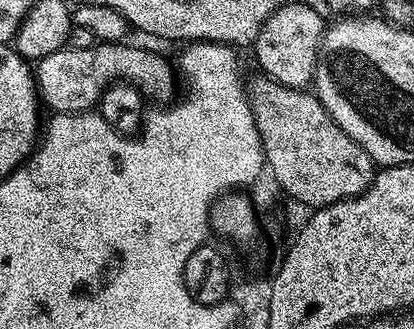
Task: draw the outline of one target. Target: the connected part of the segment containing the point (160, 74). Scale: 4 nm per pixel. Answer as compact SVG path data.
M97 43L94 47L89 47L87 51L78 51L77 49L69 49L67 47L59 49L58 51L54 51L54 55L46 55L42 60L35 62L34 65L34 76L36 79L36 92L43 104L45 106L48 105L52 108L51 112L53 114L57 113L83 113L85 111L91 110L93 106L99 102L100 97L104 93L104 90L108 88L109 85L112 84L113 81L128 81L131 85L136 86L137 89L140 90L141 94L145 98L151 99L153 97L153 102L156 103L168 103L173 100L177 96L176 93L176 81L172 78L172 69L174 73L174 65L167 61L166 58L163 57L160 53L151 53L148 49L139 49L136 45L128 45L129 43Z

